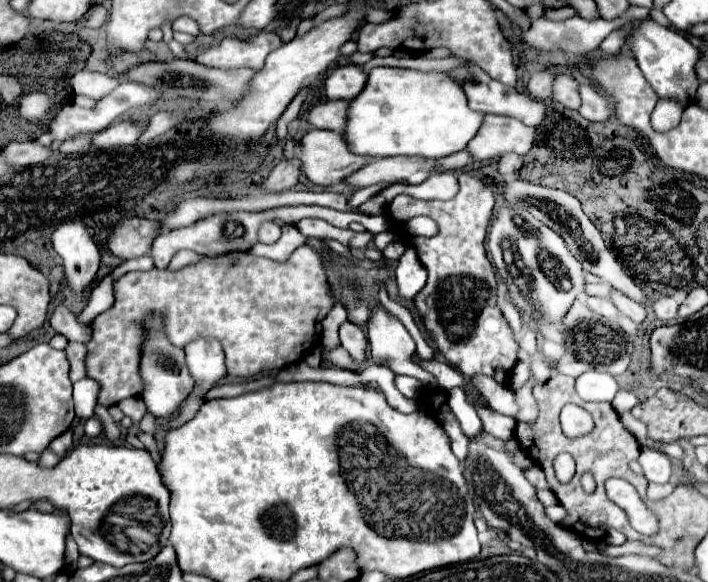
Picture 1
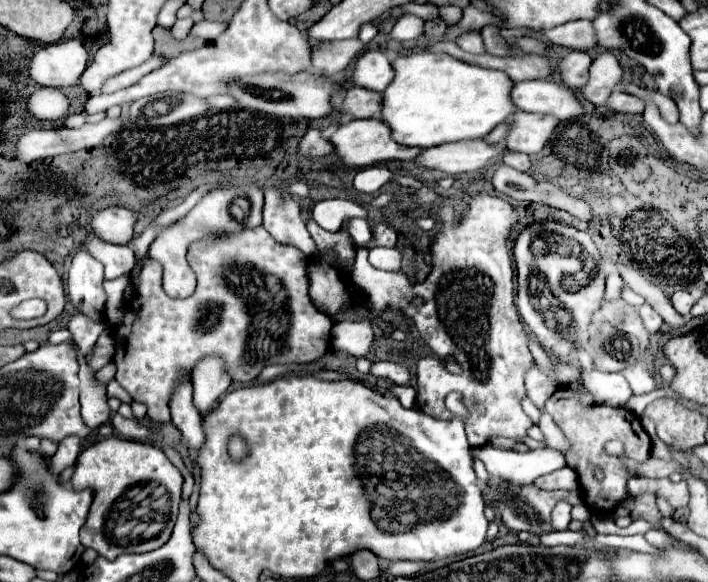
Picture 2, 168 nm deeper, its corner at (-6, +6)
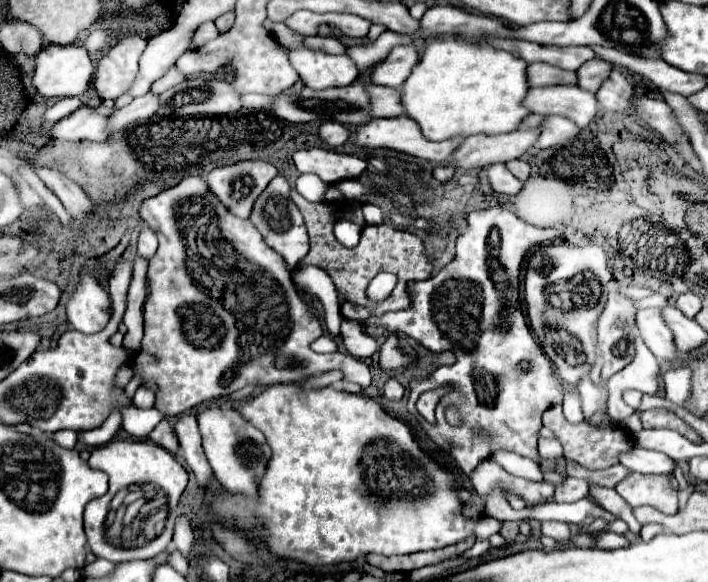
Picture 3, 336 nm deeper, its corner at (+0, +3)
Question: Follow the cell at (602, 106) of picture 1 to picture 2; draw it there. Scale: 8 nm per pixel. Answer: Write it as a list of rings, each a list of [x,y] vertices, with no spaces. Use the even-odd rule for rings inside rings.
[[[612,93],[610,99],[606,101],[606,107],[610,111],[618,111],[618,113],[636,113],[636,115],[642,115],[644,113],[644,101],[634,97],[634,95],[628,95],[628,93]]]

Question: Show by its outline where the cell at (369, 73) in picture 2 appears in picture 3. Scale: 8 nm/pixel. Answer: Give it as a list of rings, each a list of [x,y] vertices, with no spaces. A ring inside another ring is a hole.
[[[394,46],[386,60],[378,62],[370,72],[370,82],[390,88],[400,88],[404,78],[408,78],[412,66],[418,62],[414,46]]]

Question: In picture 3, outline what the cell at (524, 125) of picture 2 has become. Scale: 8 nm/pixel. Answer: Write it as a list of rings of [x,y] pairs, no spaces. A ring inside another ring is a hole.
[[[546,116],[542,122],[540,122],[540,136],[536,140],[536,148],[542,150],[542,148],[552,148],[552,146],[558,146],[558,144],[566,144],[570,142],[572,138],[578,136],[578,126],[574,126],[574,122],[570,122],[568,118],[562,118],[562,116]]]

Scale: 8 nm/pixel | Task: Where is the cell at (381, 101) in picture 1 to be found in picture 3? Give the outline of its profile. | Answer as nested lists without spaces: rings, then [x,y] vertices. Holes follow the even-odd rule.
[[[450,38],[434,40],[426,46],[422,60],[418,60],[418,64],[402,84],[400,104],[404,108],[404,114],[420,126],[424,138],[442,142],[458,136],[468,138],[472,134],[500,134],[516,130],[522,118],[528,114],[528,110],[522,108],[522,98],[526,96],[528,88],[526,62],[522,62],[522,58],[516,58],[504,50],[494,50],[492,46],[474,46]]]

